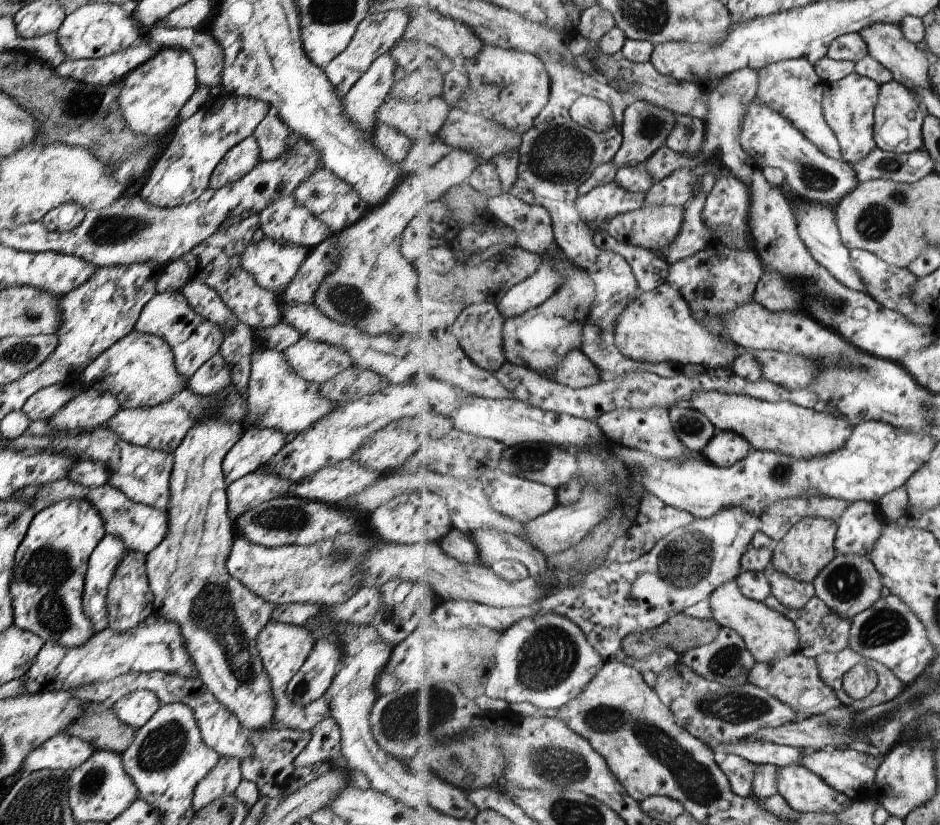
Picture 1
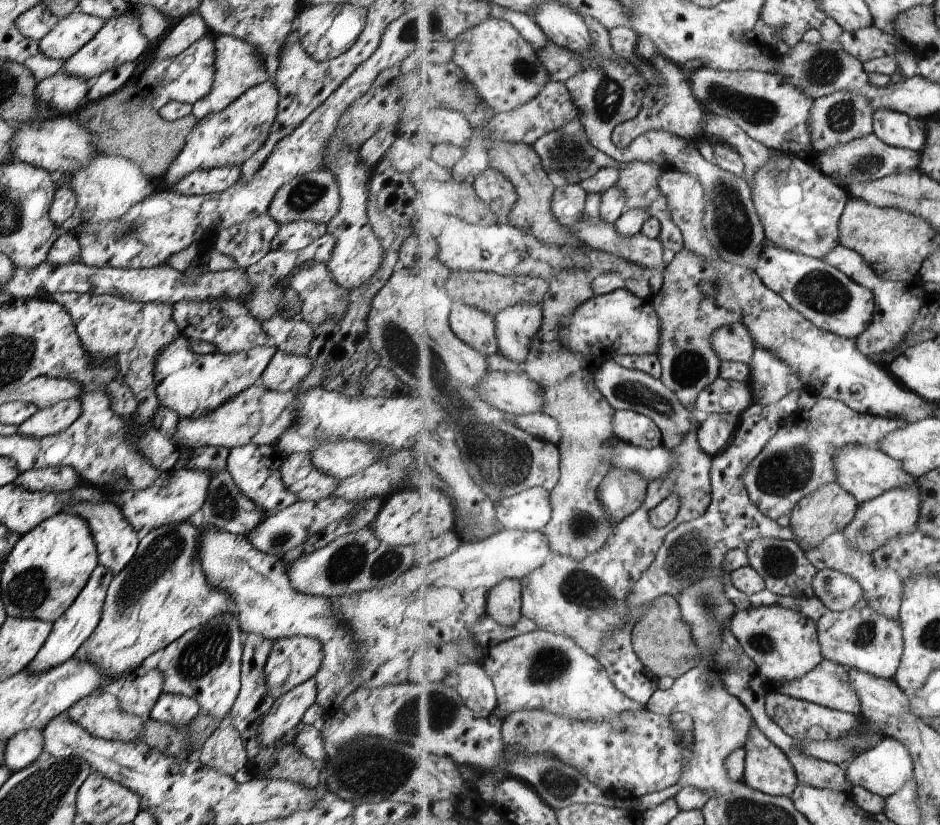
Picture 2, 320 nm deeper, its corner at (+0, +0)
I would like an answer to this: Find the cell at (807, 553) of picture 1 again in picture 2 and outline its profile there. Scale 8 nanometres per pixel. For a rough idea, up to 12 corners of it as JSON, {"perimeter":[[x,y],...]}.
{"perimeter":[[839,482],[803,498],[789,526],[801,547],[854,522],[861,504]]}

